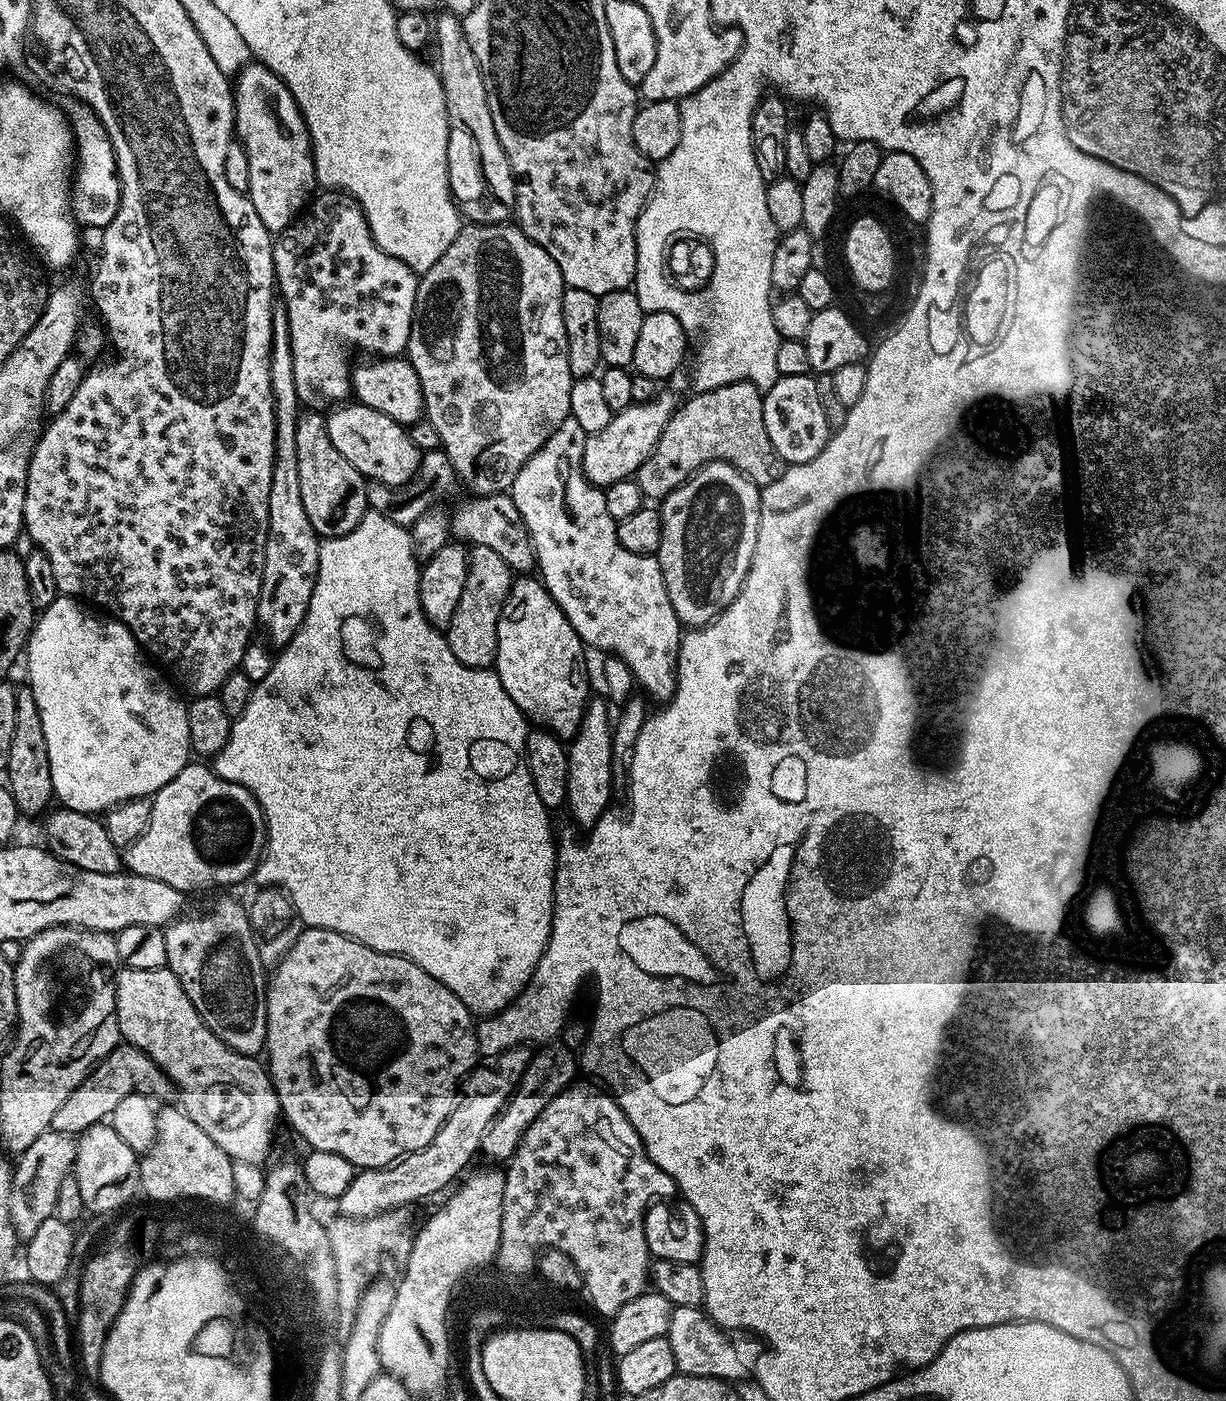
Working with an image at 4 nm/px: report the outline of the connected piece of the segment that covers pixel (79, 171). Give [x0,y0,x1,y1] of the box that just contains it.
[66,102,120,230]

